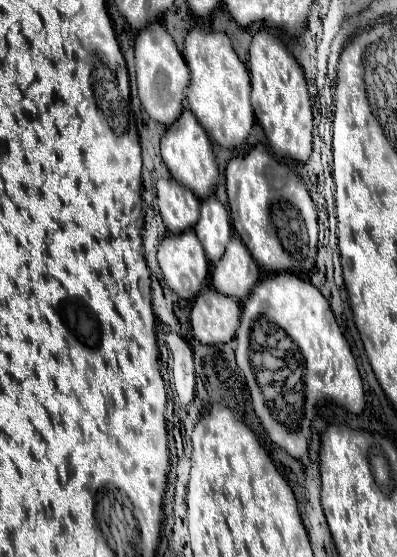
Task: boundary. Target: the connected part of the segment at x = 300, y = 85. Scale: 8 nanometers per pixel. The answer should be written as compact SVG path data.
M261 30L253 36L249 48L249 76L251 76L251 104L255 118L261 124L271 150L281 158L307 162L313 142L313 114L303 70L289 54L285 44L273 34Z

